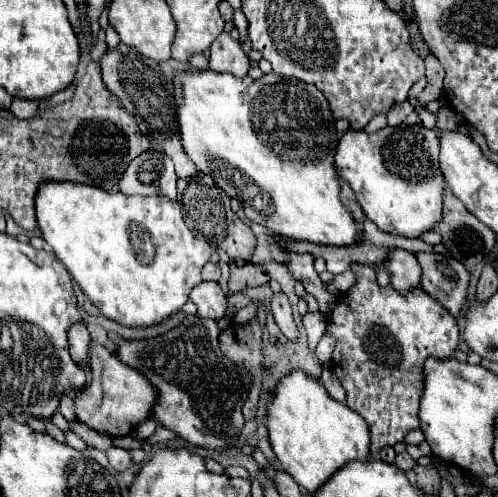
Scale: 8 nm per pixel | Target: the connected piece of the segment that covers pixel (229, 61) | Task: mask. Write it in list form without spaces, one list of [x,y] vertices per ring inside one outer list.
[[[221,33],[213,43],[211,43],[211,65],[213,71],[227,71],[233,73],[235,77],[245,77],[249,71],[249,59],[239,45],[229,33]]]

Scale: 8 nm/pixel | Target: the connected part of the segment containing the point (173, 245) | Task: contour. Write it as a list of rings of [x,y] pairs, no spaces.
[[[55,181],[41,183],[35,195],[37,227],[51,247],[55,257],[63,263],[81,291],[93,305],[109,319],[129,327],[145,327],[177,313],[187,301],[195,285],[201,283],[201,267],[211,257],[211,245],[197,239],[183,221],[181,205],[163,195],[129,197],[123,193],[109,193],[93,185]]]

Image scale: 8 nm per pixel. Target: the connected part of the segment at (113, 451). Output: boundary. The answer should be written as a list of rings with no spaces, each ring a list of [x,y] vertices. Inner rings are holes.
[[[109,447],[105,451],[107,459],[109,459],[109,465],[111,469],[115,469],[117,473],[123,473],[125,469],[129,469],[131,465],[131,455],[125,451],[125,449],[119,449],[119,447]]]

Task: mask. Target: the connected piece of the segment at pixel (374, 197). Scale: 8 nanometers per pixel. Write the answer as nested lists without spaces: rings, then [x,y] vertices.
[[[421,125],[385,127],[377,133],[349,129],[337,143],[335,169],[355,193],[367,219],[391,235],[419,237],[441,219],[441,193],[445,187],[439,171],[439,137]]]

